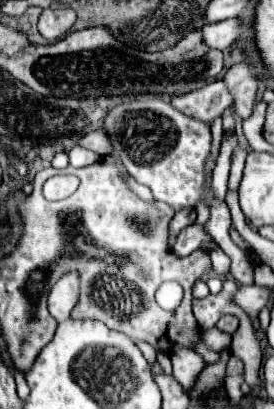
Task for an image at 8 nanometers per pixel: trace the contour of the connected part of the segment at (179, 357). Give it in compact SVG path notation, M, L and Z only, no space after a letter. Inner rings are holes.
M175 347L171 351L171 361L173 361L173 375L185 391L189 391L191 383L195 381L195 375L199 375L199 371L207 365L199 353L183 347Z

